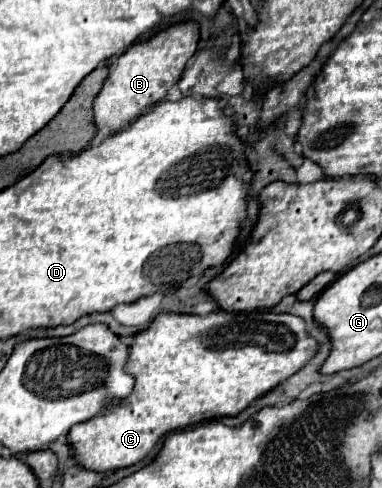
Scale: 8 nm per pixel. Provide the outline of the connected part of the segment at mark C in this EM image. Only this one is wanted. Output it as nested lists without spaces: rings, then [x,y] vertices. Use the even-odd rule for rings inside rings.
[[[215,310],[207,316],[185,316],[185,314],[157,314],[151,324],[135,334],[135,340],[129,344],[129,360],[127,360],[127,370],[131,372],[131,376],[135,376],[135,388],[131,390],[131,396],[127,396],[127,400],[119,400],[119,404],[111,404],[111,408],[107,408],[107,412],[101,412],[101,416],[97,416],[95,420],[87,420],[87,424],[77,424],[75,428],[71,428],[71,432],[67,432],[67,444],[73,448],[73,458],[79,466],[91,470],[91,472],[107,472],[107,470],[117,470],[117,468],[127,468],[133,466],[137,462],[141,462],[157,444],[157,440],[161,440],[163,436],[175,432],[175,430],[183,430],[191,424],[199,424],[201,420],[211,420],[211,418],[221,418],[221,416],[237,416],[241,410],[245,410],[255,398],[267,394],[269,390],[273,390],[275,386],[279,386],[283,380],[287,380],[289,376],[293,376],[297,370],[301,370],[311,356],[317,352],[317,342],[307,336],[305,332],[305,322],[299,316],[291,316],[291,314],[275,314],[275,312],[223,312],[223,310]]]

